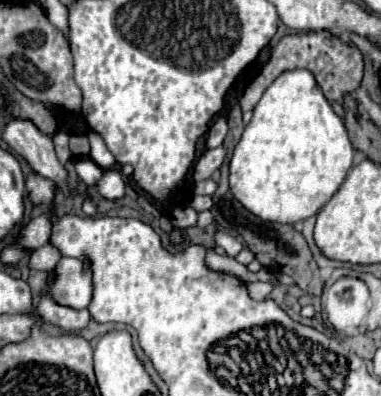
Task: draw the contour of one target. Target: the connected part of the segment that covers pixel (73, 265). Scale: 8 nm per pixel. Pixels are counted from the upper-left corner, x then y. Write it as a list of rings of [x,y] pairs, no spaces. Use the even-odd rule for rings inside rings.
[[[63,256],[53,268],[53,276],[41,290],[41,296],[51,296],[53,302],[83,310],[91,302],[93,280],[91,280],[91,262],[89,258],[69,258]]]

